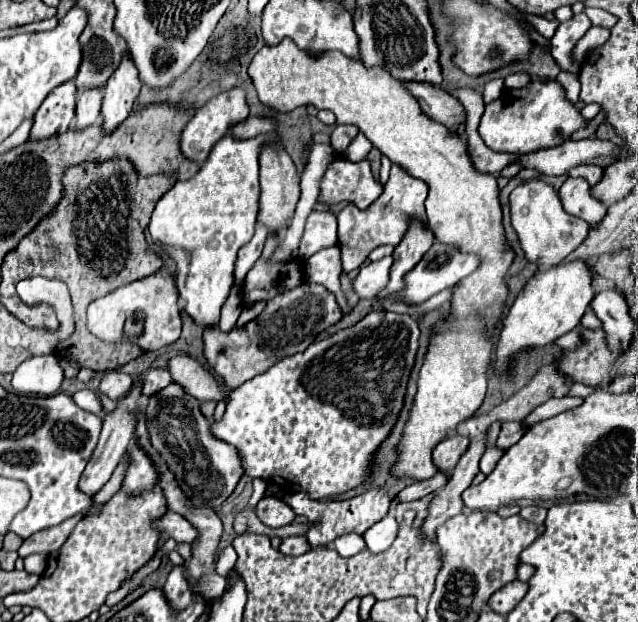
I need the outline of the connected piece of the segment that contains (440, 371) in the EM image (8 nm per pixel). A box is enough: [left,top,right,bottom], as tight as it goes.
[248,39,516,481]

